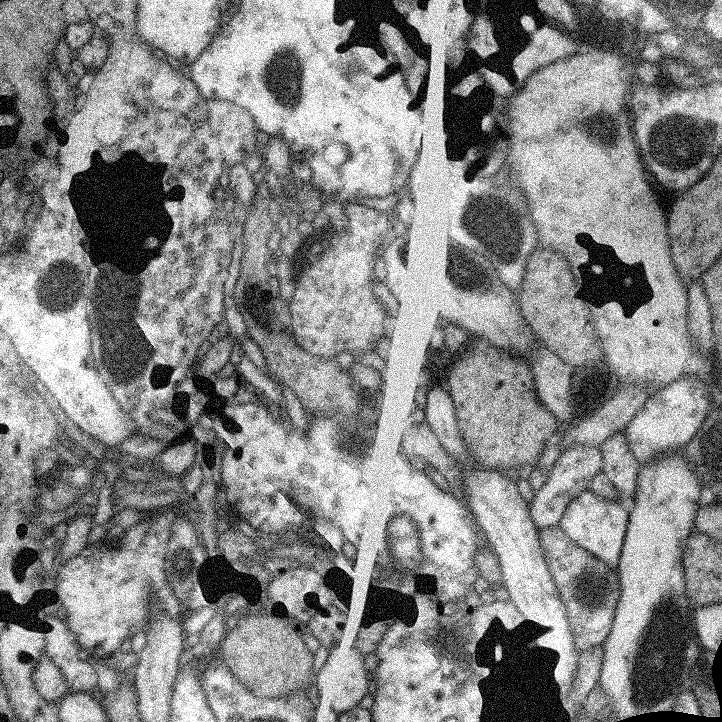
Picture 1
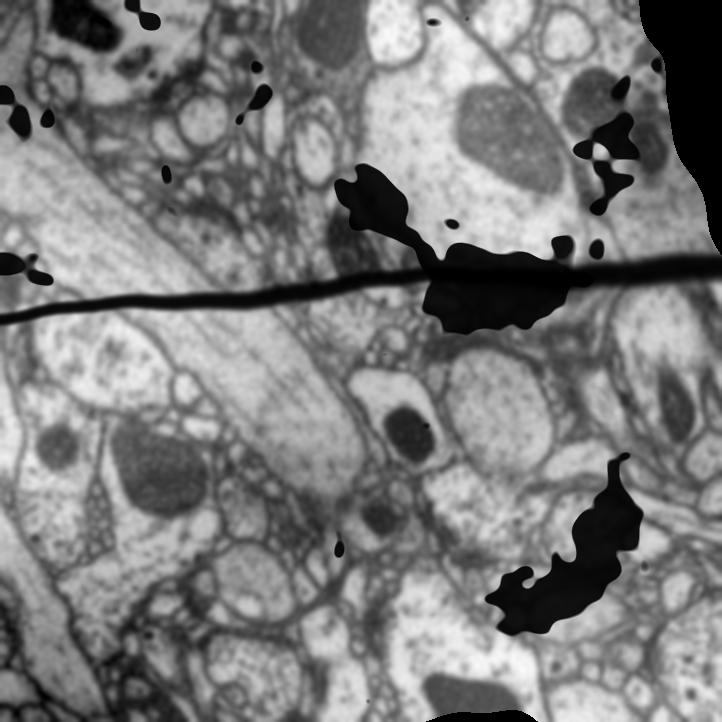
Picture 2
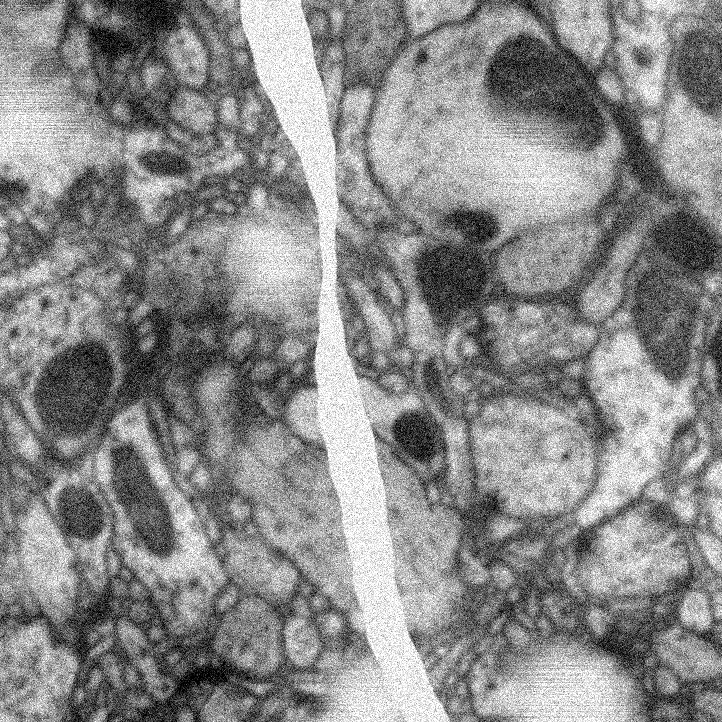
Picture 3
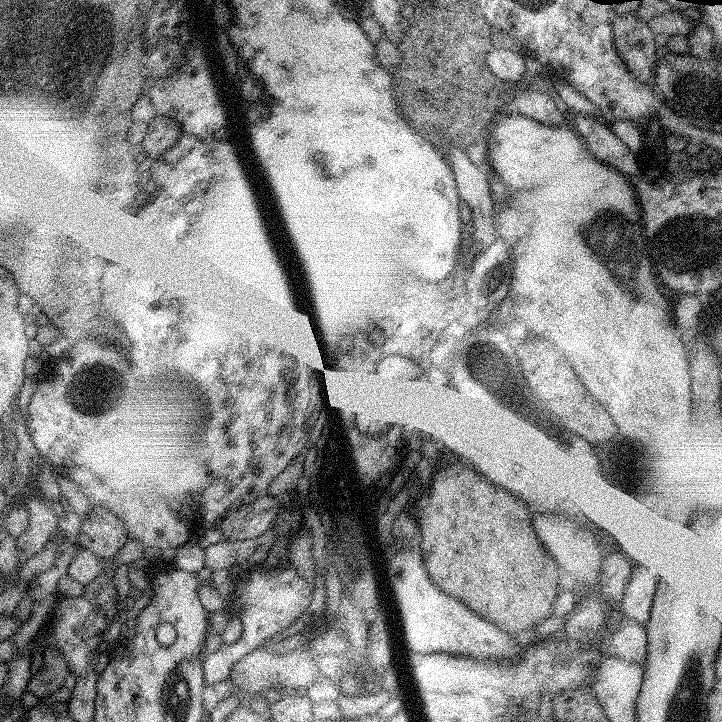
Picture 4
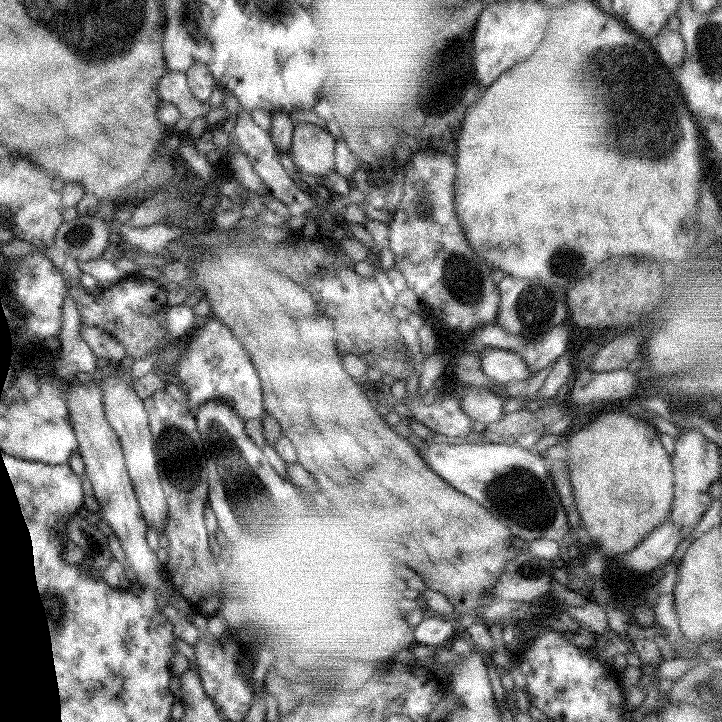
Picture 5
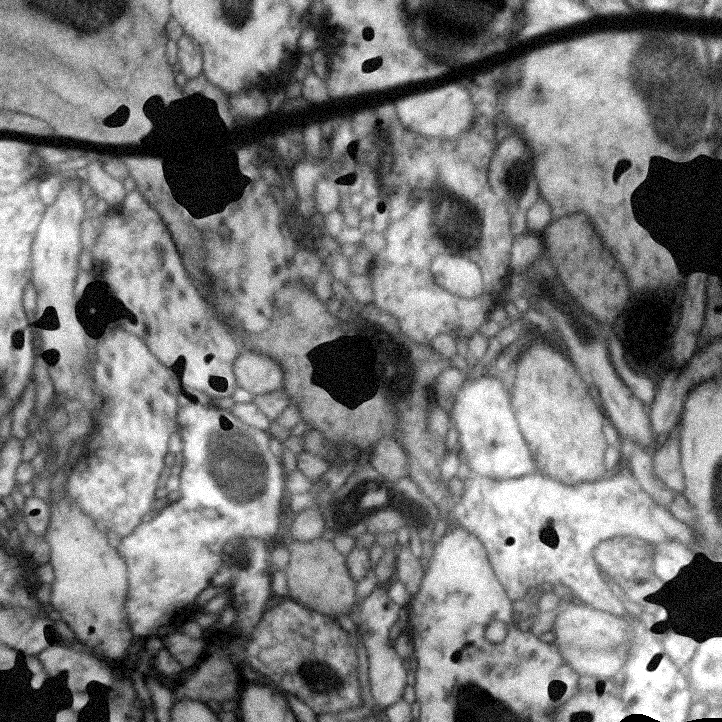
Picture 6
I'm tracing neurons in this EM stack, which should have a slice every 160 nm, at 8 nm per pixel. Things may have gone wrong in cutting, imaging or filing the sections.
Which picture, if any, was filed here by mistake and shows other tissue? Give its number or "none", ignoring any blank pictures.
none

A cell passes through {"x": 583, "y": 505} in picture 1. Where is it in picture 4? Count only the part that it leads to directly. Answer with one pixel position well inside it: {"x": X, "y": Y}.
{"x": 619, "y": 683}

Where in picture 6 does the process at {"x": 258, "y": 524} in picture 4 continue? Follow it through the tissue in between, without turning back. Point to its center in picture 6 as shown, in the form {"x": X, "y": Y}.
{"x": 257, "y": 374}

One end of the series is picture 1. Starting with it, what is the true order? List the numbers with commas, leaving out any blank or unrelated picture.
1, 4, 6, 2, 5, 3

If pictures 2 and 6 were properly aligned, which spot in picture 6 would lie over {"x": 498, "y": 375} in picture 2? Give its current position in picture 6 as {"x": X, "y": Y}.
{"x": 563, "y": 398}

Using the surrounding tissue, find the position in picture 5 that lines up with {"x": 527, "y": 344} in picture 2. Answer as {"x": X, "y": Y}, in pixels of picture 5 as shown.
{"x": 652, "y": 395}

